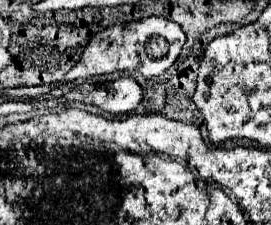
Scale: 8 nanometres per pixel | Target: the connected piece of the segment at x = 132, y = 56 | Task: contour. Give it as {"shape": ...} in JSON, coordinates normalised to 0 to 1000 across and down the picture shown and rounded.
{"shape":[[[550,71],[476,107],[424,107],[358,142],[314,204],[299,267],[247,320],[236,364],[314,356],[328,338],[373,338],[410,320],[520,329],[535,347],[594,338],[661,258],[683,196],[683,151],[661,107],[594,71]]]}

